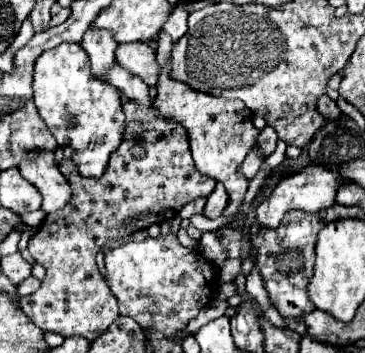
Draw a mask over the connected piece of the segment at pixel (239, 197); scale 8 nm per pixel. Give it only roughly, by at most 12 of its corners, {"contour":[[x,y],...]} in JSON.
{"contour":[[160,71],[154,109],[186,129],[196,169],[226,187],[238,217],[236,167],[260,133],[242,101],[202,95]]}

